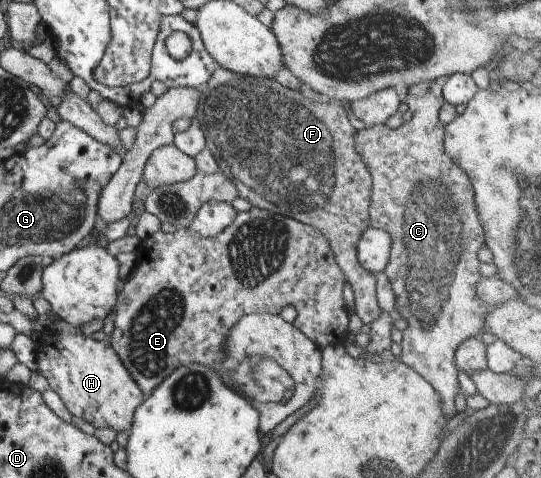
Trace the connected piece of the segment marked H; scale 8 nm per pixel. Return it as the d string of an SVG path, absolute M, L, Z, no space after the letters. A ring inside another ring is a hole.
M51 318L53 324L39 335L35 346L37 372L47 380L49 389L57 393L68 412L94 428L111 428L127 432L133 412L145 400L143 392L129 376L120 358L105 342L83 336L79 327Z

